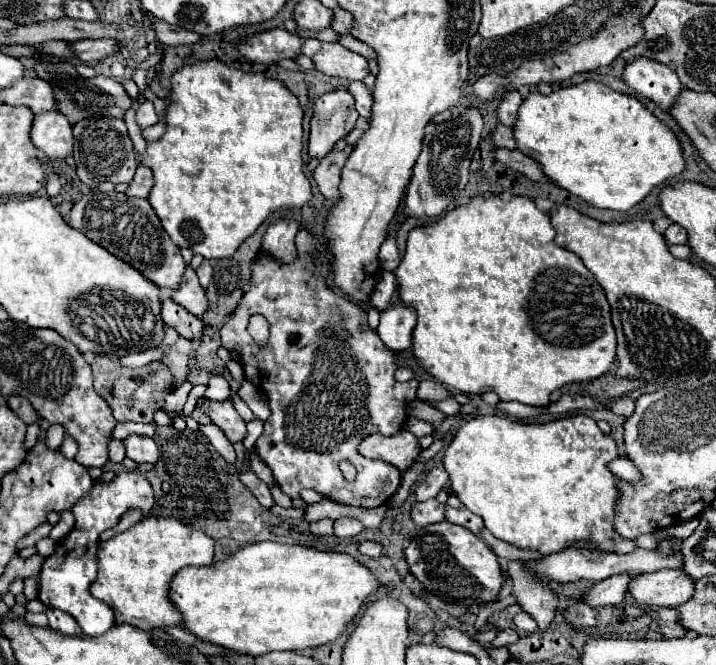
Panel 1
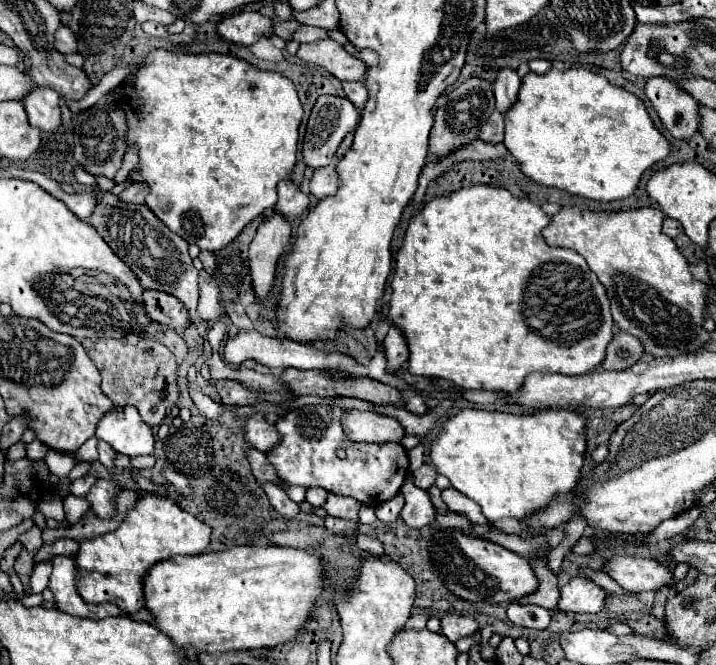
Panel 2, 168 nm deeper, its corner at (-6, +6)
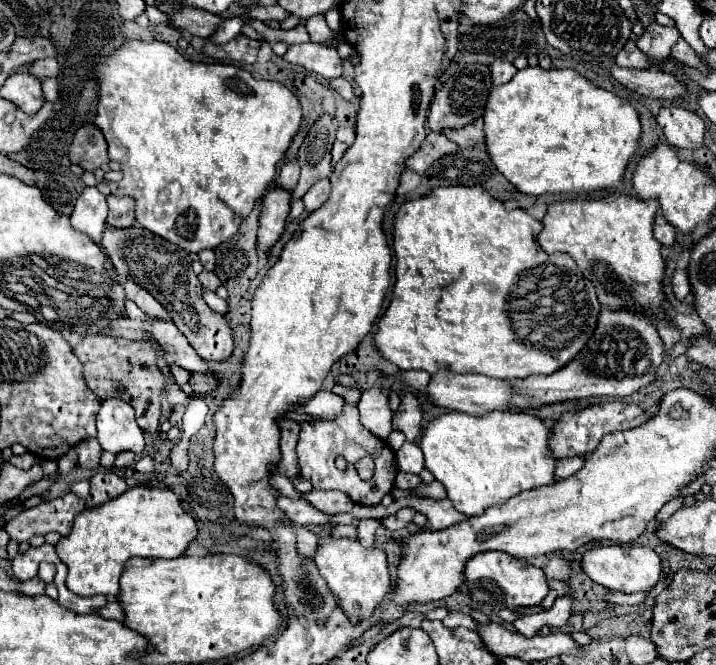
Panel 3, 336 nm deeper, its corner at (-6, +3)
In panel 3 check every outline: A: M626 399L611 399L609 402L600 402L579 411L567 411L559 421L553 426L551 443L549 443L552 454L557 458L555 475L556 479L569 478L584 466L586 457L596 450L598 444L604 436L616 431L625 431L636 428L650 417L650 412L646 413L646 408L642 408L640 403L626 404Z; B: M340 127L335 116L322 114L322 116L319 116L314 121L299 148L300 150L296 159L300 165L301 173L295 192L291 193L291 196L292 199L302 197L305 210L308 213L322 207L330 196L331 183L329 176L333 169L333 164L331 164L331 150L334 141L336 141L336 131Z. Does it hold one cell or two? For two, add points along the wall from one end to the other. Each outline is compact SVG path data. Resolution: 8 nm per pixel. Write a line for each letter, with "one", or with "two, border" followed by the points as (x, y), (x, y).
A: two, border (586, 455), (576, 454), (562, 457), (559, 460)
B: two, border (328, 178), (324, 177), (316, 181), (302, 197)

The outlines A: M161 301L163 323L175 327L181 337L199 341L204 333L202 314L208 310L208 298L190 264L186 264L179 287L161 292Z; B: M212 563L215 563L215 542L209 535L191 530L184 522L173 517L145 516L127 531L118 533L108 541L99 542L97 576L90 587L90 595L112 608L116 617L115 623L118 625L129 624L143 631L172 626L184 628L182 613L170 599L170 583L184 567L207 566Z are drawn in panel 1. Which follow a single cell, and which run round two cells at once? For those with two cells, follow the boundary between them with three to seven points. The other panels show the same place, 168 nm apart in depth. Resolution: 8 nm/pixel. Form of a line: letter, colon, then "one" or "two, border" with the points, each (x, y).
A: two, border (170, 291), (169, 295), (174, 301), (201, 318)
B: one

